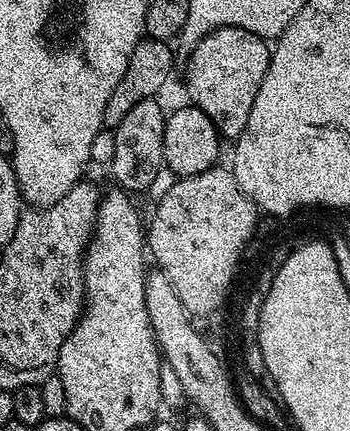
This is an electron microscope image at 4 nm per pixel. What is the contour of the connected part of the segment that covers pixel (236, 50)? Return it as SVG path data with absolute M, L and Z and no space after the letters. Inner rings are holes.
M224 26L212 30L194 50L188 51L189 63L185 66L185 90L189 93L188 101L208 116L222 139L236 140L247 128L251 107L255 105L255 96L259 93L259 84L263 84L263 76L269 67L270 53L271 46L266 39L238 26Z

